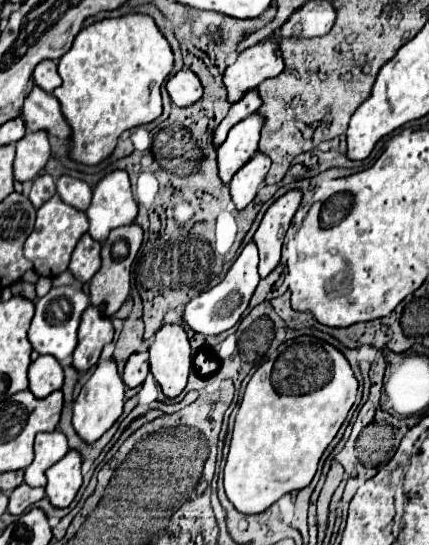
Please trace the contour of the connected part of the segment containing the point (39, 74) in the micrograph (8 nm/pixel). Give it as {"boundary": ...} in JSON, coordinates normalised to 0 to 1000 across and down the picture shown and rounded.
{"boundary":[[[98,112],[98,116],[89,116],[89,123],[79,127],[79,149],[103,167],[121,171],[145,152],[145,145],[135,138],[135,116],[131,112]]]}

